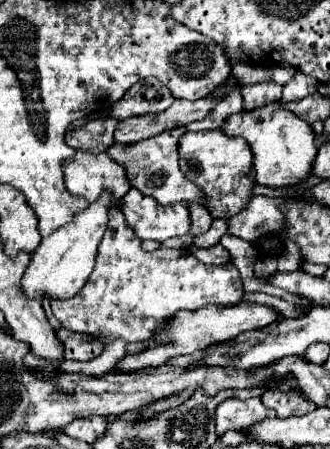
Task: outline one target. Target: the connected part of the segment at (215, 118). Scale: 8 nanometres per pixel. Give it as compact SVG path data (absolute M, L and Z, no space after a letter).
M235 85L223 99L217 101L215 109L201 121L193 121L187 129L189 131L201 131L201 129L217 129L229 115L239 113L243 109L243 97L239 91L239 85Z

